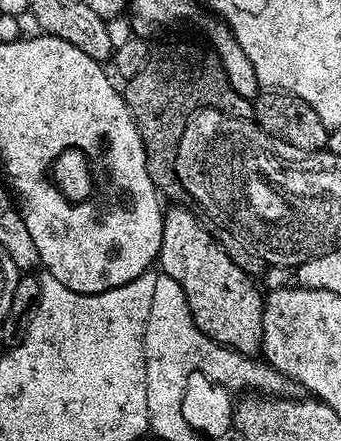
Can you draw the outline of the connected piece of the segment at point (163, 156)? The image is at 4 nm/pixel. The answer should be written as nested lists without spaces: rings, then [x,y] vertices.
[[[177,42],[174,46],[150,49],[143,68],[139,68],[139,72],[127,80],[129,90],[124,91],[125,103],[143,140],[147,176],[151,176],[151,184],[155,184],[158,195],[165,200],[170,198],[173,204],[180,203],[186,197],[183,184],[175,172],[175,156],[190,116],[197,110],[218,110],[236,118],[253,117],[252,101],[239,96],[239,92],[231,88],[231,80],[221,59],[212,49],[202,46]]]

